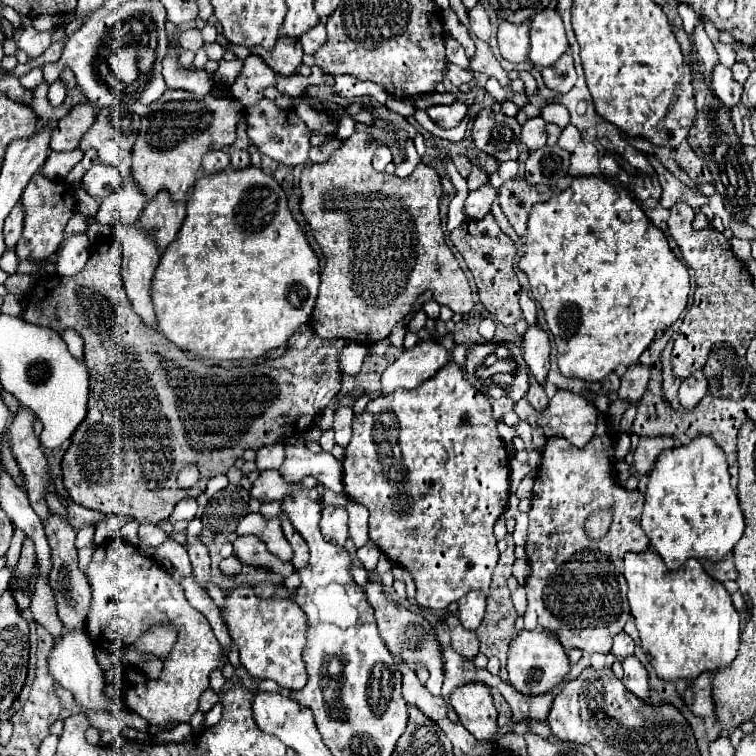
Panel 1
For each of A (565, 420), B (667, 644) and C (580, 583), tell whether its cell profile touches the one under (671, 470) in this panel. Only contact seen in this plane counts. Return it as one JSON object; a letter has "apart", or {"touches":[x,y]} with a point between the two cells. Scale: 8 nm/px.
{"A":"apart","B":{"touches":[665,562]},"C":{"touches":[640,522]}}

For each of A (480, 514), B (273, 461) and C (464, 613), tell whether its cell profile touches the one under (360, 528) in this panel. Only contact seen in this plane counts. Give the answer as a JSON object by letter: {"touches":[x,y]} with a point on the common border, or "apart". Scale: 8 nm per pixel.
{"A":{"touches":[368,514]},"B":"apart","C":"apart"}

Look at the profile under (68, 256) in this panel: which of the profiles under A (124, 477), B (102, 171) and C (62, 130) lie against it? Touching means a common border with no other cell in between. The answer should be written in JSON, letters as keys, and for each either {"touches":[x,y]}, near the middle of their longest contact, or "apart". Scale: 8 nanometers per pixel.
{"A":{"touches":[80,270]},"B":"apart","C":"apart"}

